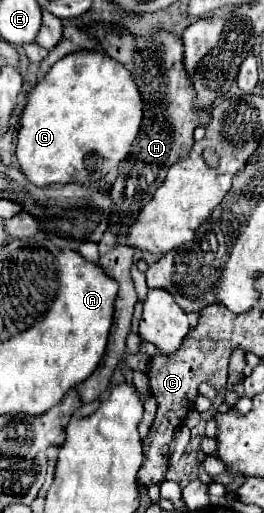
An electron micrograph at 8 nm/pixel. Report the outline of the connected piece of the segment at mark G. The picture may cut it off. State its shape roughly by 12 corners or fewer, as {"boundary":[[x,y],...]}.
{"boundary":[[102,51],[34,87],[16,161],[38,187],[98,183],[142,127],[132,73]]}

